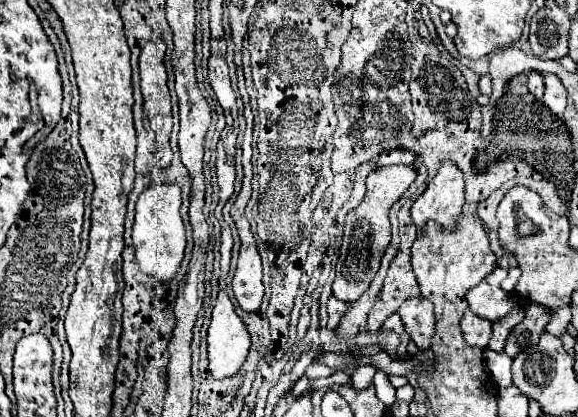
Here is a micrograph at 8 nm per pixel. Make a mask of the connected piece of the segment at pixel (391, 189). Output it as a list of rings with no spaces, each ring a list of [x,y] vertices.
[[[387,165],[369,173],[365,199],[359,203],[359,207],[349,211],[345,217],[343,243],[339,249],[339,259],[335,267],[337,273],[333,281],[333,295],[339,297],[341,301],[347,301],[347,303],[357,301],[367,291],[371,279],[379,269],[381,257],[391,241],[389,209],[409,189],[415,177],[417,177],[417,171],[413,165]]]

